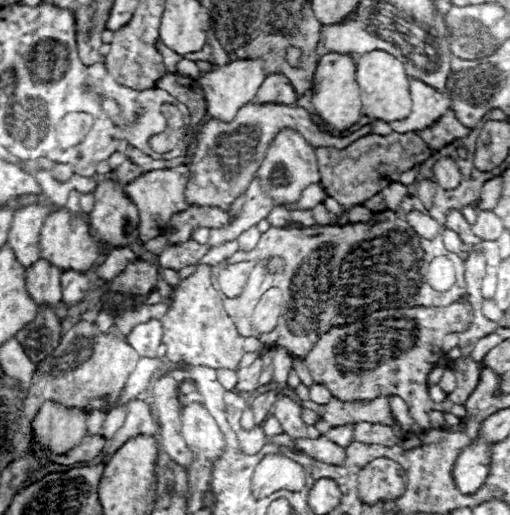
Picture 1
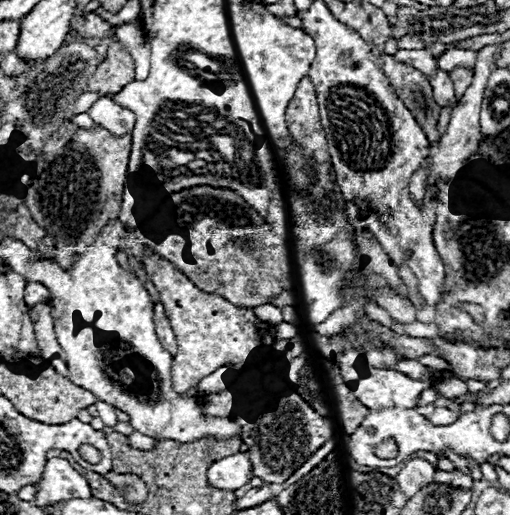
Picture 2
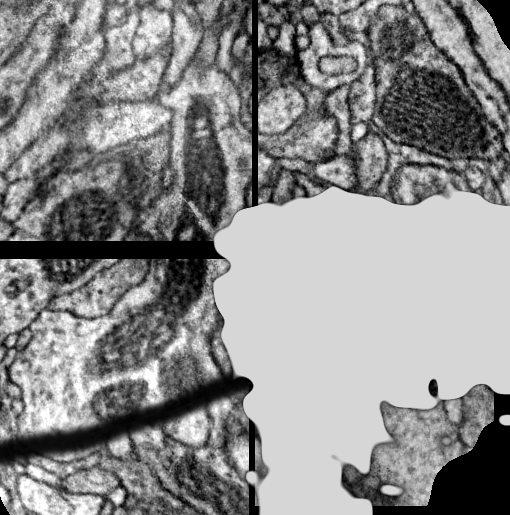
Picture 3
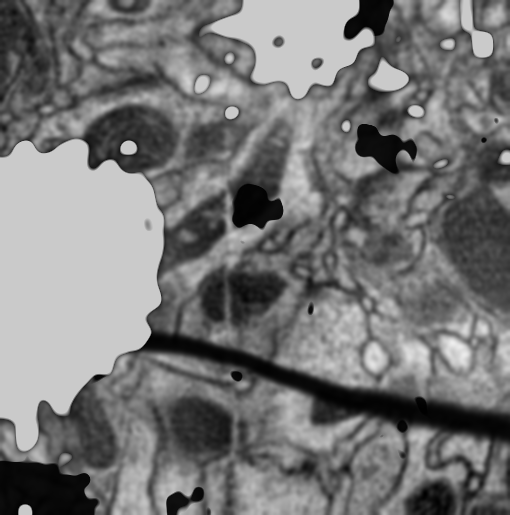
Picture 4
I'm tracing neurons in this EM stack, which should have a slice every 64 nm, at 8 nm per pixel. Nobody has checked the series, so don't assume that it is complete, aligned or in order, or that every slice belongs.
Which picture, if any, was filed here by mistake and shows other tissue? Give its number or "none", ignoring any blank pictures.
1

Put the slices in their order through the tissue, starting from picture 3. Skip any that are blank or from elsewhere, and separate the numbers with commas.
3, 4, 2

